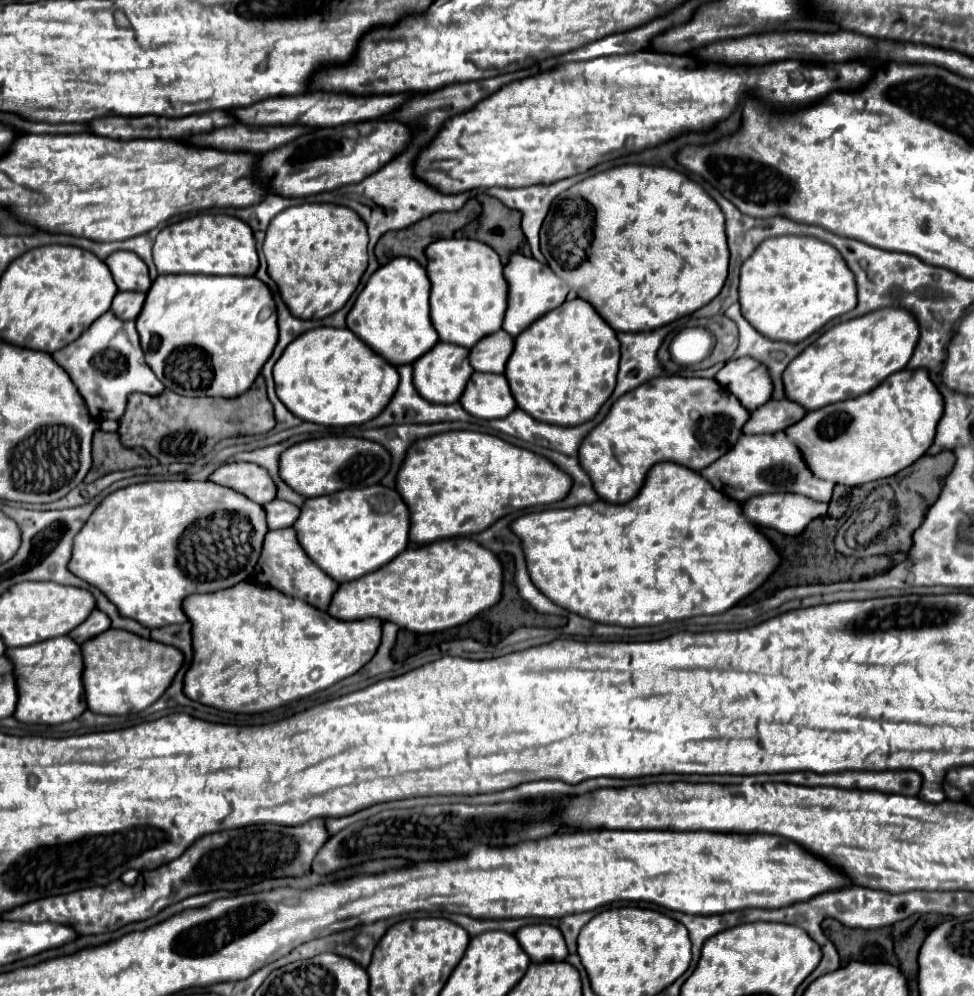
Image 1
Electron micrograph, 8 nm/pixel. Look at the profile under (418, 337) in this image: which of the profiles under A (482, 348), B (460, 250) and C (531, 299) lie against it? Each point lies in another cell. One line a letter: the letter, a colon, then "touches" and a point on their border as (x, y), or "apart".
A: apart
B: touches (429, 304)
C: apart

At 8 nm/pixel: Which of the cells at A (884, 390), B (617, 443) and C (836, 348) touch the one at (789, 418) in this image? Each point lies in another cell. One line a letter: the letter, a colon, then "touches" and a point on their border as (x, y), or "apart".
A: touches (796, 422)
B: touches (745, 422)
C: touches (796, 403)

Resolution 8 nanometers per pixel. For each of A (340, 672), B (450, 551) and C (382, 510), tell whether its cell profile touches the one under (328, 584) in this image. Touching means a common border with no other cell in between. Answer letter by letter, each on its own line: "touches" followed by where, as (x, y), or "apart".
A: touches (295, 598)
B: touches (331, 597)
C: touches (311, 559)

